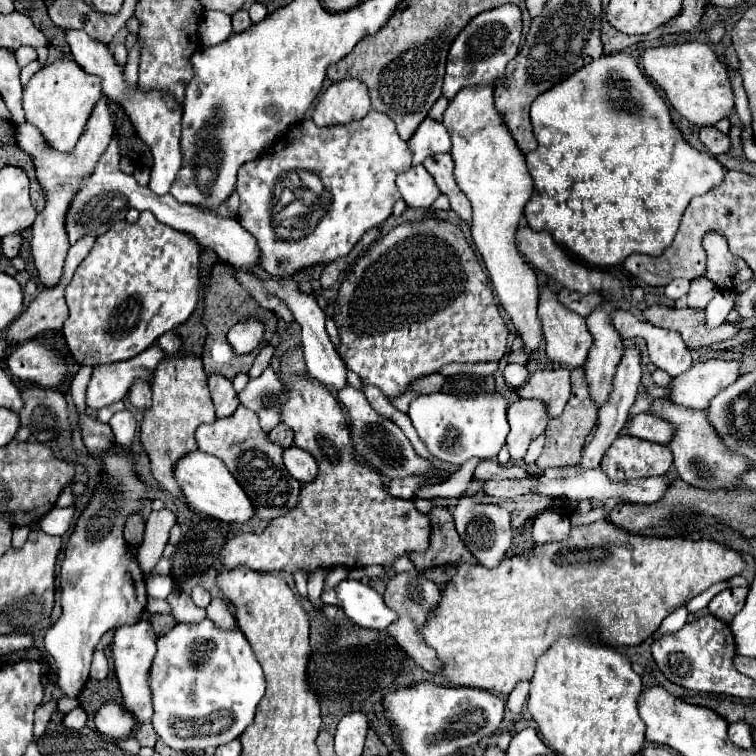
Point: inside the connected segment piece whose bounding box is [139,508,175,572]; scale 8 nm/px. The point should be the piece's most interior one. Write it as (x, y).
(159, 523)

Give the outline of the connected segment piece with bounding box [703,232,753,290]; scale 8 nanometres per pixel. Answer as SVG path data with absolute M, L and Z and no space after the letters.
M707 234L703 246L707 252L707 278L721 290L735 290L741 282L753 278L753 270L741 258L731 256L727 240L721 234Z

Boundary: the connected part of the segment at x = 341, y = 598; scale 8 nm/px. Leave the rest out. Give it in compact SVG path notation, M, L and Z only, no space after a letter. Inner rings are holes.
M341 580L335 586L337 608L361 628L385 630L397 616L389 610L383 598L369 586L359 580Z

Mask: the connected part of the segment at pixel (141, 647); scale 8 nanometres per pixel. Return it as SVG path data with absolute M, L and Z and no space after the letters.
M137 622L131 626L119 626L111 638L111 654L115 664L115 674L121 684L121 696L123 696L123 708L131 710L131 716L145 724L153 716L151 708L151 690L147 686L147 672L151 668L153 656L155 656L155 640L157 634L149 622Z

